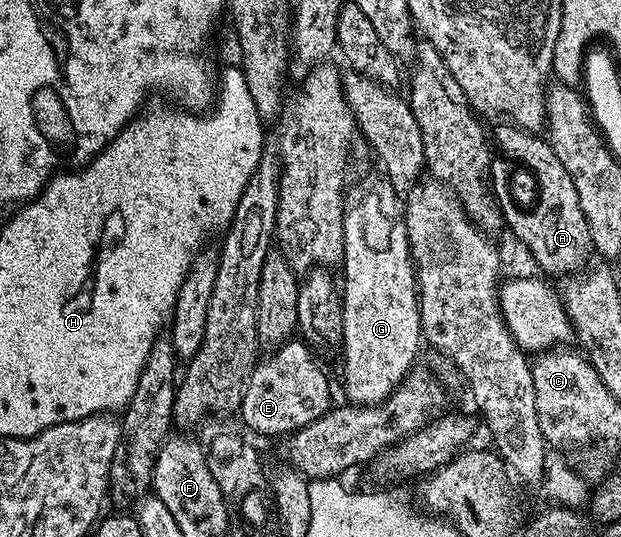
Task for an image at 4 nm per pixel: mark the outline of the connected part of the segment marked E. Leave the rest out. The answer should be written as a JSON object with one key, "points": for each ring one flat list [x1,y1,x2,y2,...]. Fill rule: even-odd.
{"points":[[292,338,257,362,243,394,239,416,242,425,261,436,284,436,311,425,333,406,329,382,311,354,312,349,299,338]]}

